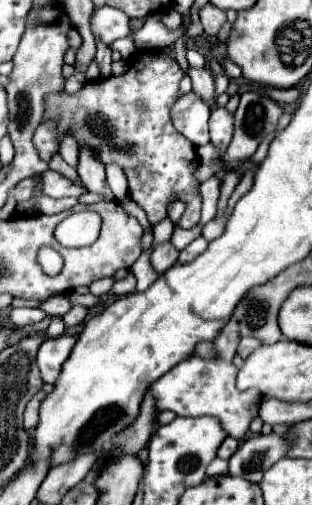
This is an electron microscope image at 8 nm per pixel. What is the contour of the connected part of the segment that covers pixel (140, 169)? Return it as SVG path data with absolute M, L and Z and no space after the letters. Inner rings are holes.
M164 50L136 52L128 64L130 66L124 74L88 82L76 94L68 94L66 90L46 94L42 122L52 120L56 124L58 144L62 144L66 136L74 136L78 148L90 146L90 150L98 154L98 160L104 166L118 162L128 178L130 198L148 214L152 226L168 216L168 202L178 198L186 204L186 210L176 226L192 228L200 220L200 182L196 178L200 162L194 144L184 138L170 122L170 108L178 100L178 84L184 72L180 70L178 62ZM114 104L116 130L122 130L122 136L114 136Z

